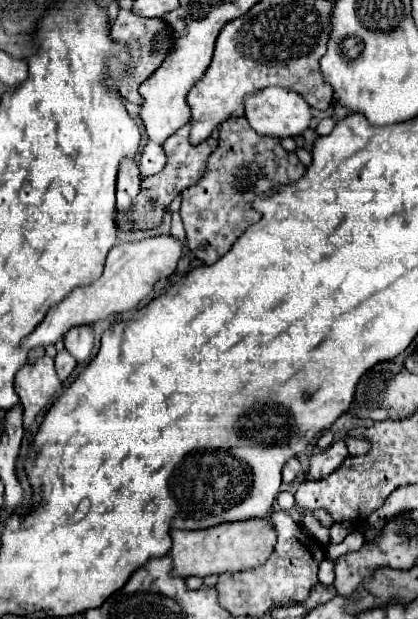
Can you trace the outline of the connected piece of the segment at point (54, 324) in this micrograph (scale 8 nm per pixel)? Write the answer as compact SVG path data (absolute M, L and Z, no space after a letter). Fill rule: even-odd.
M160 234L160 236L152 236L152 238L144 238L144 240L136 240L136 242L124 242L124 244L114 246L106 256L102 276L88 286L74 288L60 304L52 306L48 310L46 318L26 338L22 338L20 348L30 352L34 348L52 346L58 340L62 340L68 334L68 330L72 330L72 328L92 326L98 320L106 320L108 316L122 314L126 310L136 308L138 302L154 290L154 284L160 278L168 278L174 274L178 262L188 252L190 250L186 250L182 240L172 234Z

